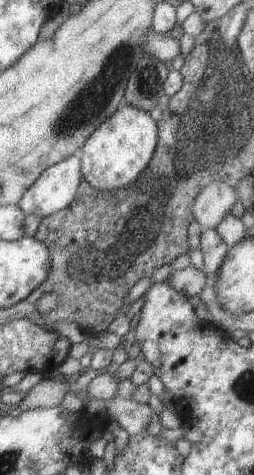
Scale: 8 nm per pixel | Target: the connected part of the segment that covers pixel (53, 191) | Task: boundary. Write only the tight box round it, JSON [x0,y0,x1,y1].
[17,147,82,219]

